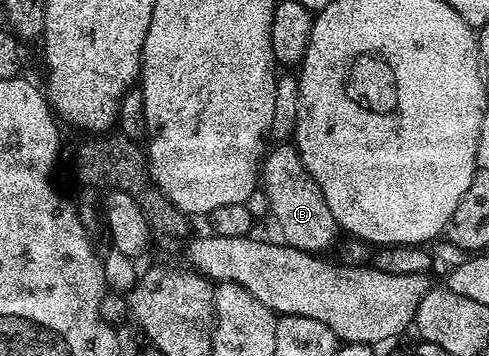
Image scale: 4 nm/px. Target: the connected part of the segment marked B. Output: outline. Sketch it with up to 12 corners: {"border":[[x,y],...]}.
{"border":[[293,143],[265,153],[260,188],[281,239],[329,253],[340,236]]}

